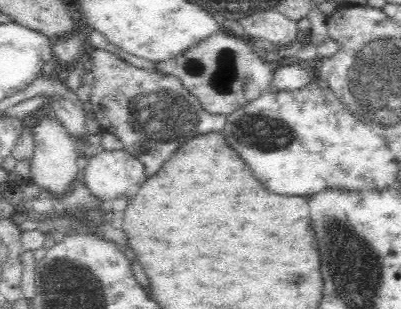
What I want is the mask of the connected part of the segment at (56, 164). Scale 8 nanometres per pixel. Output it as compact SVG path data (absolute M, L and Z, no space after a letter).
M43 107L38 112L39 116L33 124L33 129L35 129L34 153L26 175L31 176L32 182L38 186L51 189L55 193L62 193L69 181L77 174L76 162L79 153L67 129L56 121L47 108Z

